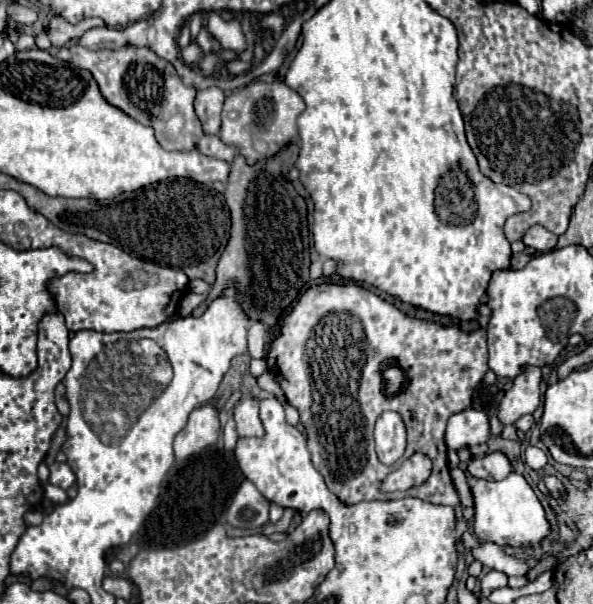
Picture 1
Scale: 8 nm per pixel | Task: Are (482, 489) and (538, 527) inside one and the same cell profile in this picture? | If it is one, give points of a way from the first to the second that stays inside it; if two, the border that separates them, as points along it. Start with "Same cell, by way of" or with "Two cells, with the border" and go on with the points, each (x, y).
Same cell, by way of (502, 524)

